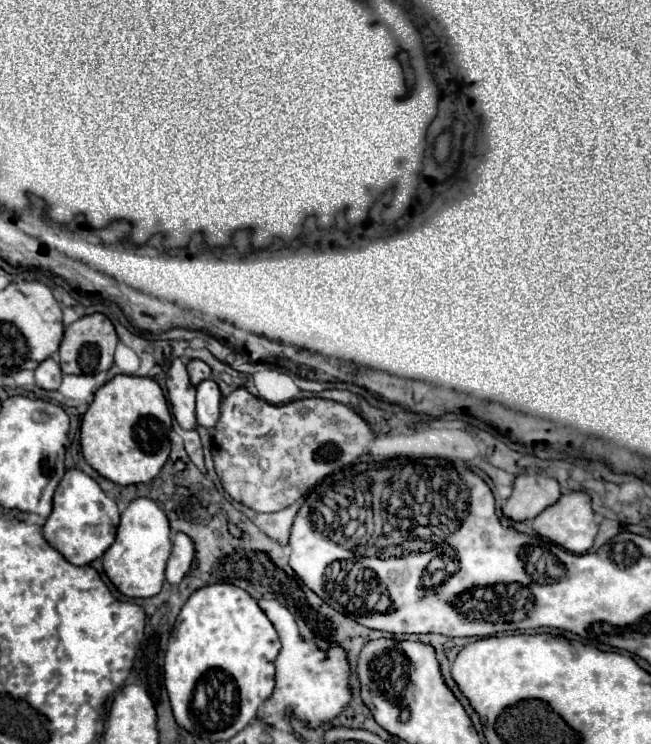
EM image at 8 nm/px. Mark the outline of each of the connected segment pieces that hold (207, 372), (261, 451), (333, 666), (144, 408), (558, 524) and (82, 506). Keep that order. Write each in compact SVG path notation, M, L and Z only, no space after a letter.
M190 360L188 362L188 374L190 374L190 382L194 386L198 386L202 380L208 380L212 376L212 370L202 360Z
M236 388L228 398L222 400L222 406L220 406L220 420L218 420L218 434L214 436L214 450L212 450L212 456L214 456L214 466L216 466L216 474L222 482L222 488L240 504L248 506L250 510L254 512L278 512L280 508L286 508L288 504L294 504L300 496L304 496L316 482L320 482L324 476L332 474L334 470L340 470L342 466L350 464L352 460L356 460L358 456L362 456L366 452L366 446L368 442L374 438L372 430L368 428L366 420L362 416L358 416L352 408L340 404L340 402L334 402L334 400L324 400L324 398L302 398L302 400L294 400L290 404L284 404L284 406L274 406L274 404L268 404L266 400L262 398L256 398L252 396L246 388Z
M260 600L258 604L274 624L282 642L282 650L276 660L276 688L270 700L258 710L258 716L264 718L268 724L276 724L280 718L284 718L286 708L292 708L296 718L308 720L310 726L318 726L334 714L340 714L344 710L344 704L348 704L350 700L348 664L344 664L344 656L340 656L340 648L320 652L314 644L302 640L295 616L280 602Z
M114 376L96 392L94 402L90 404L90 408L86 410L82 418L80 446L82 446L84 460L106 480L112 480L120 486L140 484L140 482L150 482L152 478L156 478L160 468L168 460L170 428L172 428L172 416L168 410L168 402L156 380L140 378L140 376Z
M586 492L562 494L562 498L556 504L552 504L552 508L546 508L544 512L540 512L540 516L534 518L532 526L540 536L552 540L554 544L558 544L564 550L574 552L574 554L588 552L594 544L594 536L598 534L598 526L594 522L594 512L590 506L590 496Z
M78 468L66 470L54 494L54 510L44 524L44 538L52 548L56 548L68 562L76 566L86 566L100 558L114 542L116 528L120 524L120 512L112 498L108 498L102 488Z

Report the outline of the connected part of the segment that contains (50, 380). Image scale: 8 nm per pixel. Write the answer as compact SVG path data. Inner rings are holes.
M54 358L44 360L38 368L36 368L36 384L44 390L58 390L62 380L62 370L60 364Z

